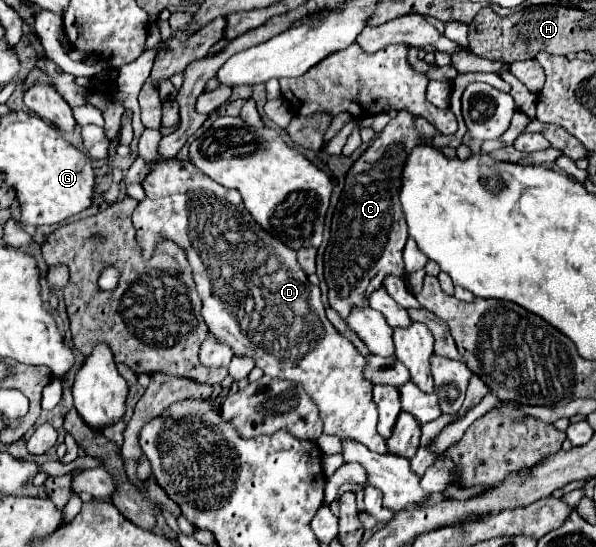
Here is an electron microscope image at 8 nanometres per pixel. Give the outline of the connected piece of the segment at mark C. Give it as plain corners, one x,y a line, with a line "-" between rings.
457,74
451,82
451,106
457,120
459,130
451,136
439,134
433,126
429,126
423,118
413,118
407,110
399,110
395,118
383,128
383,132
369,144
369,148
361,154
361,158
349,168
345,176
345,186
339,198
339,204
333,214
331,222
331,240
325,248
323,262
325,262
325,282
329,288
329,304
339,312
341,318
347,318
351,306
367,306
367,296
377,290
385,278
385,274
403,276
403,246
407,242
407,224
403,212
399,208
399,186
401,186
401,166
417,144
431,144
441,148
445,144
457,148
465,134
465,122
461,118
459,98
469,82
487,82
501,92
509,92
511,86
497,74

